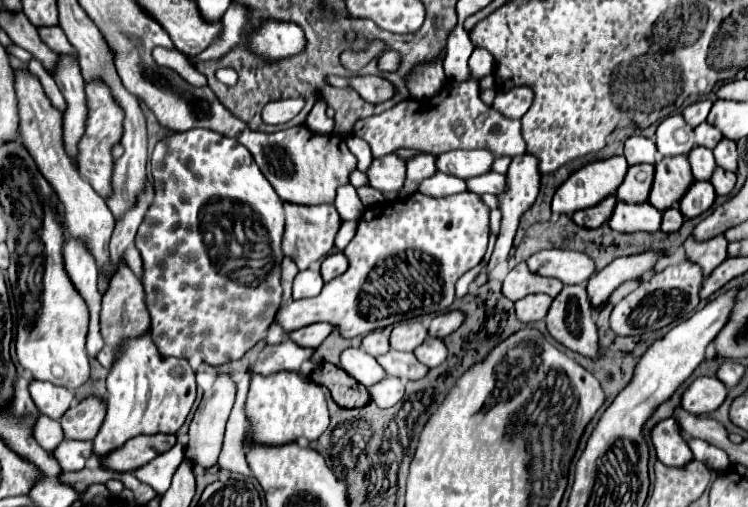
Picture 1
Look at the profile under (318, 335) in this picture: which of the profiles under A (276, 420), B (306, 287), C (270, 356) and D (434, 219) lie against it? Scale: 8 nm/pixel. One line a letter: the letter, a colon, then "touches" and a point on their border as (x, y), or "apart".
A: apart
B: apart
C: touches (301, 345)
D: touches (312, 324)

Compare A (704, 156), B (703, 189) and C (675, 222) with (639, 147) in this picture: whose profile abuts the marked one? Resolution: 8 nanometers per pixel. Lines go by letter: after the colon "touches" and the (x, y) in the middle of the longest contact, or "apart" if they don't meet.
A: apart
B: apart
C: apart

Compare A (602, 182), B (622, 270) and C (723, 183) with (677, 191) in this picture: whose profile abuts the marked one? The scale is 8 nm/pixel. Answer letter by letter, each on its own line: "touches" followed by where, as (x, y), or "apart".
A: apart
B: apart
C: apart

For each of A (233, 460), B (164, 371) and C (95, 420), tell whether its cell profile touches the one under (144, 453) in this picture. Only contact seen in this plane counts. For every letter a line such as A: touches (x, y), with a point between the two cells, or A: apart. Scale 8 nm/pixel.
A: apart
B: touches (133, 437)
C: apart

